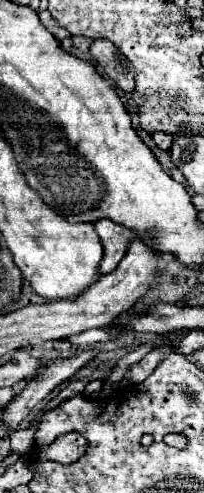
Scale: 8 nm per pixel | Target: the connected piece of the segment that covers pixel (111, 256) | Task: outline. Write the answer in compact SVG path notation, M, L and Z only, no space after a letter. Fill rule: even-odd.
M100 219L94 225L96 225L96 233L100 235L102 245L104 245L104 259L100 263L100 273L106 275L118 267L120 259L124 257L124 253L128 249L128 243L130 243L134 231L124 225L118 225L114 221L108 221L108 219Z

